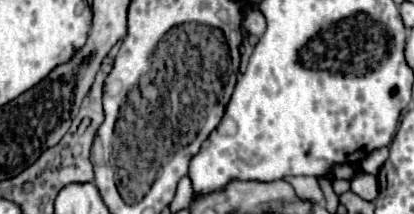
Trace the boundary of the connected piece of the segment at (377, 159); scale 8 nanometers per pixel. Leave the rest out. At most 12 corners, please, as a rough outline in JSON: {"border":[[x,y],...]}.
{"border":[[388,147],[376,149],[363,159],[361,168],[377,175],[389,157]]}

